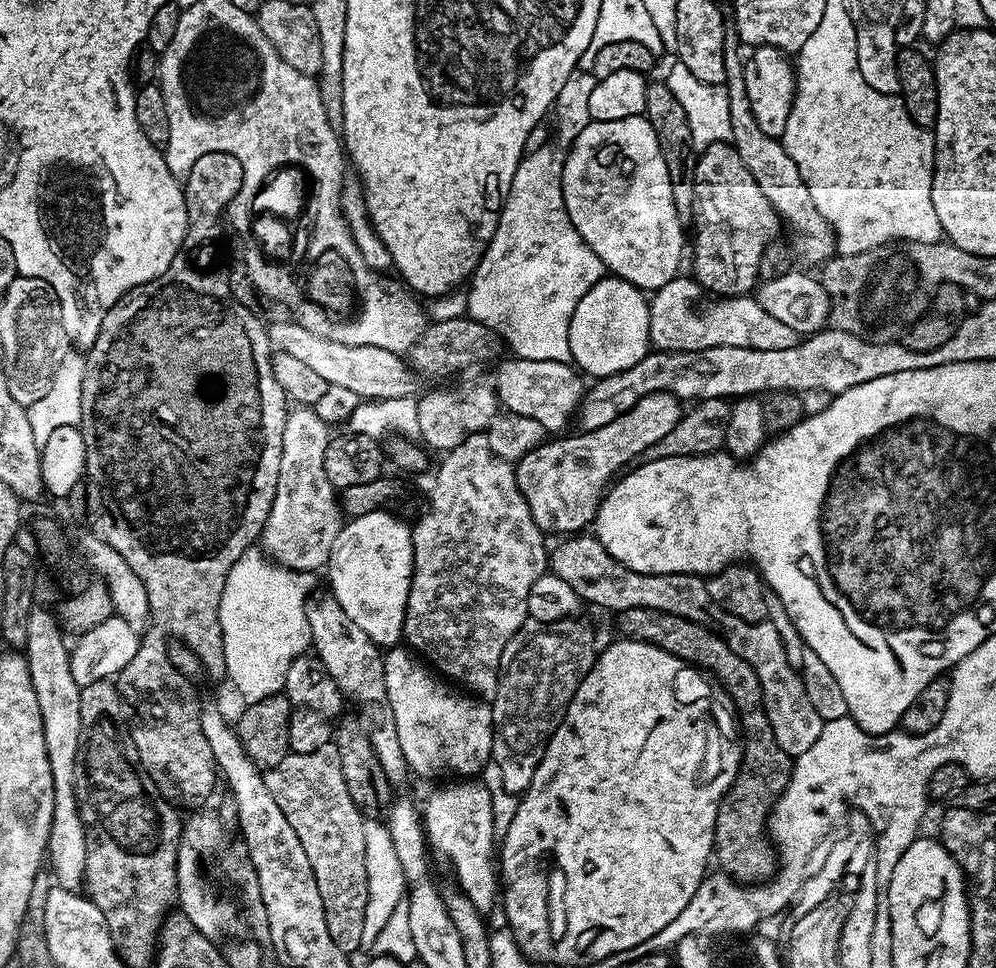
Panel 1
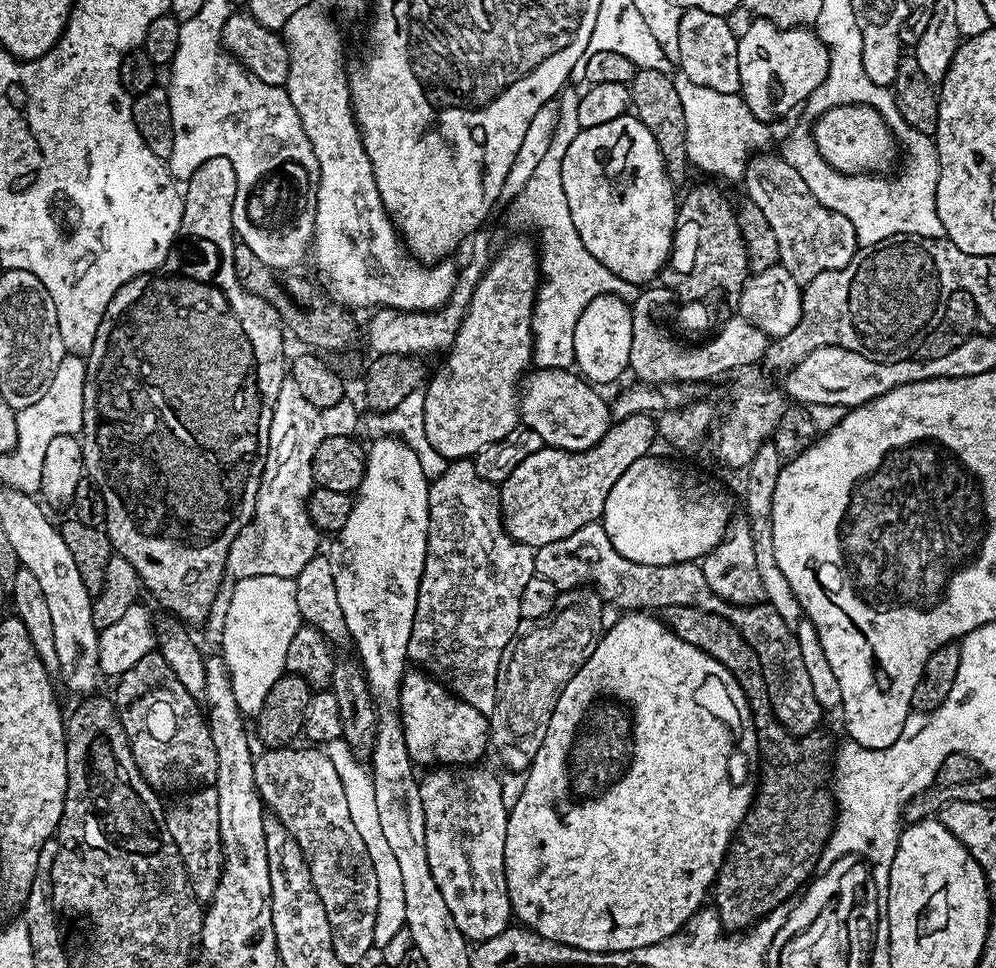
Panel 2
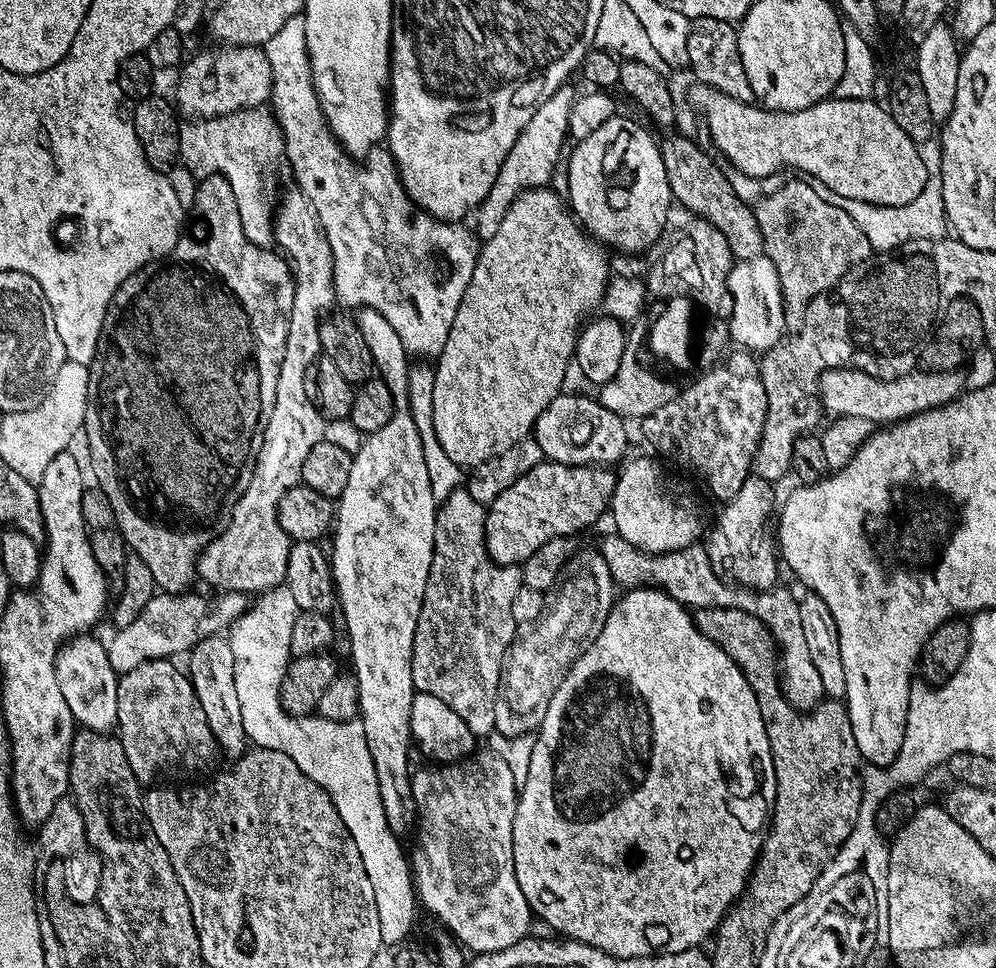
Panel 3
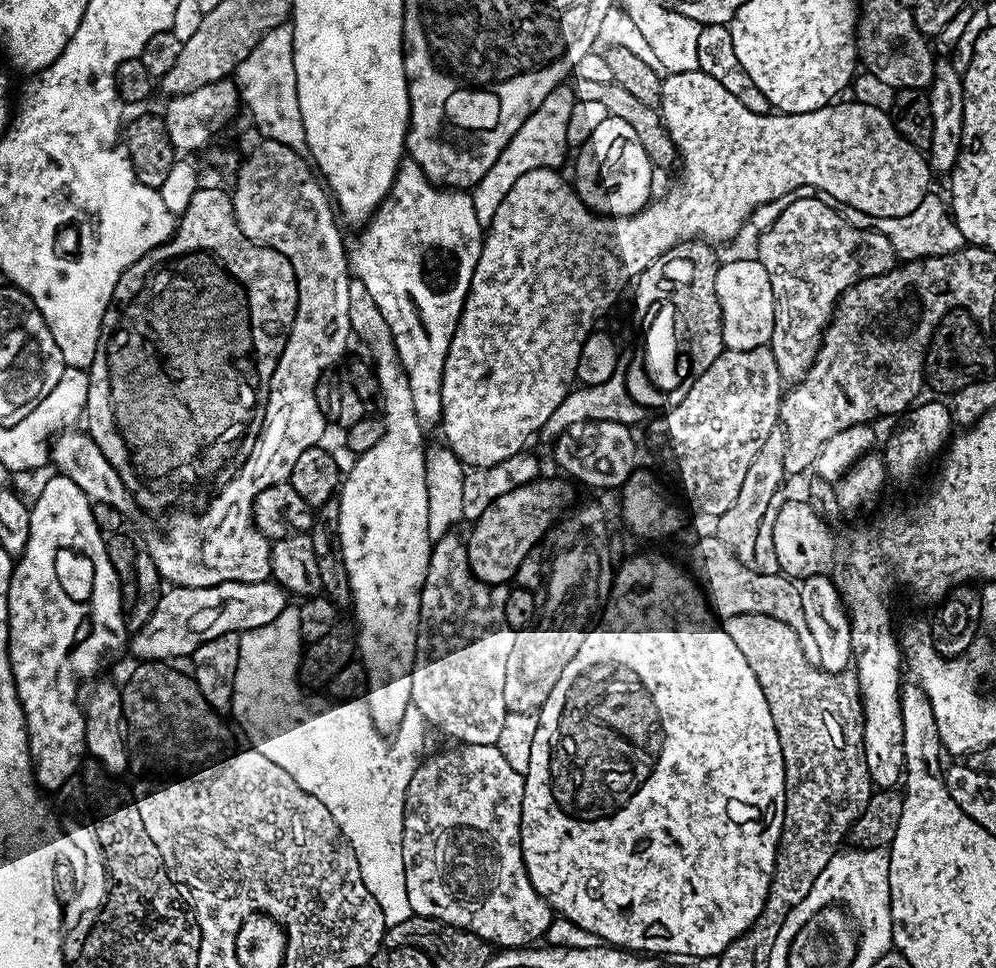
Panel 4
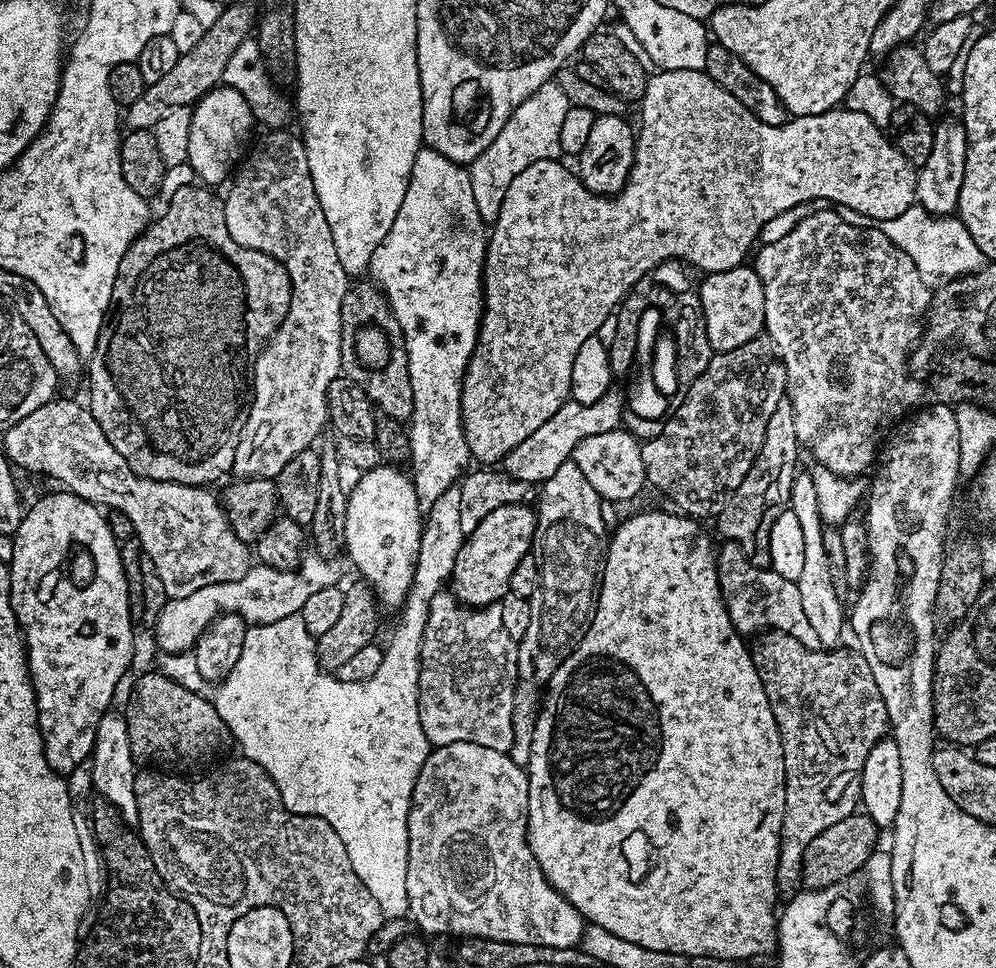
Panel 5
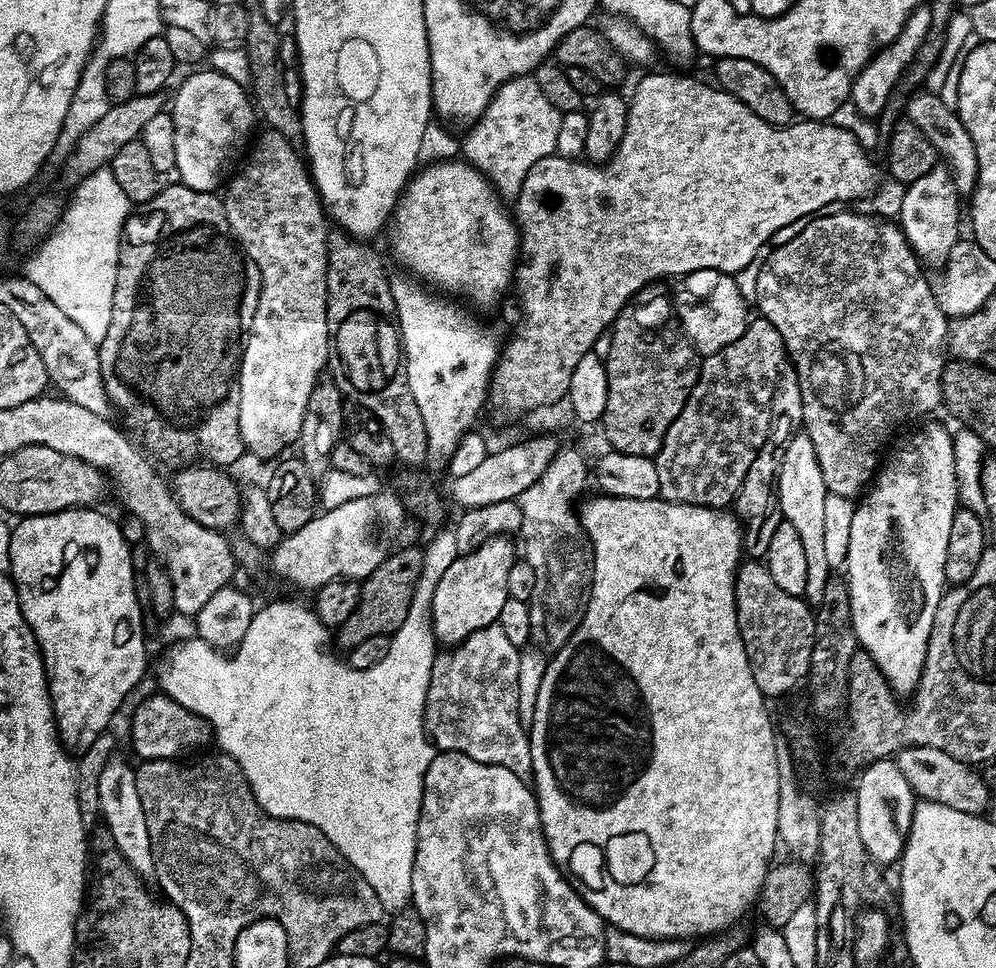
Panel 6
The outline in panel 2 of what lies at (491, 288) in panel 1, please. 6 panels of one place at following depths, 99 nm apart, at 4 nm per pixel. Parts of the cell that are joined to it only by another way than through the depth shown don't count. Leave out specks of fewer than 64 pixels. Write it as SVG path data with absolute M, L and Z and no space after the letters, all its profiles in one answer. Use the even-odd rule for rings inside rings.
M561 91L558 97L560 121L554 130L553 141L547 153L539 160L534 174L526 181L520 194L511 201L512 216L520 224L533 228L540 235L538 239L538 267L540 283L536 286L536 305L532 311L532 358L536 368L567 368L575 365L574 330L586 306L600 295L614 294L624 301L631 301L637 295L637 285L618 278L578 238L574 230L574 218L570 218L570 206L566 203L566 190L562 190L562 158L570 142L578 135L577 93Z

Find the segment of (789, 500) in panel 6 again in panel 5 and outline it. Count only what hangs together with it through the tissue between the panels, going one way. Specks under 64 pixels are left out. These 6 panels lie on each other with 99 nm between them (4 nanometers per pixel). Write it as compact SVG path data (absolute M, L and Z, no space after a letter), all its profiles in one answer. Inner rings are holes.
M800 474L790 485L790 510L798 518L798 526L802 526L804 549L802 550L802 570L797 578L798 595L802 597L802 610L806 613L806 625L812 628L814 635L820 639L819 647L831 650L841 643L840 635L846 632L846 604L840 601L836 593L837 581L830 578L830 558L826 558L826 542L824 529L826 527L818 510L818 494L815 492L815 482L811 475Z

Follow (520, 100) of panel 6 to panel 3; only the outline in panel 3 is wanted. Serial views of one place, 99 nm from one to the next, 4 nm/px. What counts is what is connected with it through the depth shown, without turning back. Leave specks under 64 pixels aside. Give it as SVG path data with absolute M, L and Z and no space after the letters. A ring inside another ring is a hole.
M565 82L546 100L536 108L530 122L523 128L522 134L514 142L514 146L507 152L506 158L499 167L498 174L486 194L483 202L478 204L473 211L473 233L479 241L489 240L501 225L506 210L517 199L520 193L529 188L543 187L550 181L549 178L560 156L560 150L568 133L569 110L577 97L577 91L573 90L571 83Z

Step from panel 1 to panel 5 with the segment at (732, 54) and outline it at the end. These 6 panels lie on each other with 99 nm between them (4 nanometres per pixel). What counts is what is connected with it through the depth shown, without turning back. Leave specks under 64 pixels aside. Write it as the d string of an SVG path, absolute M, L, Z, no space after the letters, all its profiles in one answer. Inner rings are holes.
M828 210L832 212L812 212L809 216L804 216L801 218L800 221L797 222L796 225L793 226L789 232L784 232L781 234L777 240L772 240L769 244L761 243L759 245L758 251L755 253L756 261L754 261L754 267L756 273L758 274L758 278L762 282L762 290L764 291L764 327L766 329L766 335L769 340L772 341L772 344L776 348L776 355L780 357L780 361L784 363L784 382L786 385L786 398L792 404L792 409L794 410L794 430L798 430L798 442L803 446L805 449L808 448L812 451L812 456L817 461L815 462L819 467L828 468L833 474L840 476L841 478L849 478L849 477L863 477L865 475L866 470L868 468L868 464L864 459L868 456L868 447L872 444L872 439L876 436L876 431L879 428L884 428L887 426L888 423L891 422L895 416L900 416L903 414L904 411L907 410L908 407L911 406L912 400L908 396L904 396L907 394L908 391L912 388L912 380L913 377L910 375L910 357L912 351L916 349L916 345L920 342L920 337L924 335L925 325L922 321L927 317L933 303L934 303L934 292L933 289L930 287L927 280L922 278L922 274L918 274L918 266L914 266L914 262L912 259L902 251L901 248L896 247L894 242L890 242L890 238L886 238L886 234L881 232L879 227L876 226L868 226L872 228L859 228L856 224L851 224L848 220L843 220L842 217L839 216L841 213L836 210ZM849 368L850 371L856 372L856 392L840 392L840 384L836 379L839 378L840 375L843 374L844 371Z

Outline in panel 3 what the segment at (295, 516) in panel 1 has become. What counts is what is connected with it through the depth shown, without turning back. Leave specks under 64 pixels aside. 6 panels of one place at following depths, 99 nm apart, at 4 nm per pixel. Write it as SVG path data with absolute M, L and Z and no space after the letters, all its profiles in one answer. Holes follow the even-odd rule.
M291 190L284 196L284 201L278 204L274 212L274 240L282 249L283 255L290 261L290 271L296 281L296 293L292 303L292 314L288 318L288 337L286 350L282 358L282 366L278 374L278 386L274 398L274 410L270 414L270 422L264 431L264 441L260 453L256 456L256 465L250 478L250 486L246 486L240 500L232 507L230 523L219 536L215 536L200 553L196 561L196 570L201 581L213 584L220 592L242 592L245 594L259 594L269 592L272 588L281 587L285 583L284 575L288 565L288 555L293 546L293 541L288 539L286 530L278 522L278 502L286 490L300 483L302 462L306 462L306 454L324 435L325 417L313 406L310 398L306 398L304 375L306 366L314 362L320 351L320 326L322 317L336 300L336 289L332 286L332 255L330 246L324 238L312 207L308 200L298 190Z

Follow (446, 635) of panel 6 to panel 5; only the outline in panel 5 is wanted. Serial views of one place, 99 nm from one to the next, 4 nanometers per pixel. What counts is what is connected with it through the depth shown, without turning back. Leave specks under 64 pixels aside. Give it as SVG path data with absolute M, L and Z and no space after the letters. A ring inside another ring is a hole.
M528 504L498 506L486 514L474 530L464 537L462 550L452 567L450 588L457 600L469 608L484 608L509 595L508 579L514 566L533 551L536 538L536 513Z

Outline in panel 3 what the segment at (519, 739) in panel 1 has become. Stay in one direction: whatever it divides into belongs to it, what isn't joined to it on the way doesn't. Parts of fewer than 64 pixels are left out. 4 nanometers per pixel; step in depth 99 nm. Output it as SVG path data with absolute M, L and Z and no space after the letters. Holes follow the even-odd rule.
M595 547L584 548L581 552L580 549L573 551L566 561L566 576L567 572L569 580L555 589L556 597L550 600L547 607L541 611L539 618L517 627L512 644L508 647L508 653L504 656L504 665L498 682L498 694L494 702L495 735L527 736L539 729L546 710L550 710L550 698L554 698L554 690L562 686L572 664L599 635L608 617L608 611L612 609L614 603L612 575Z

